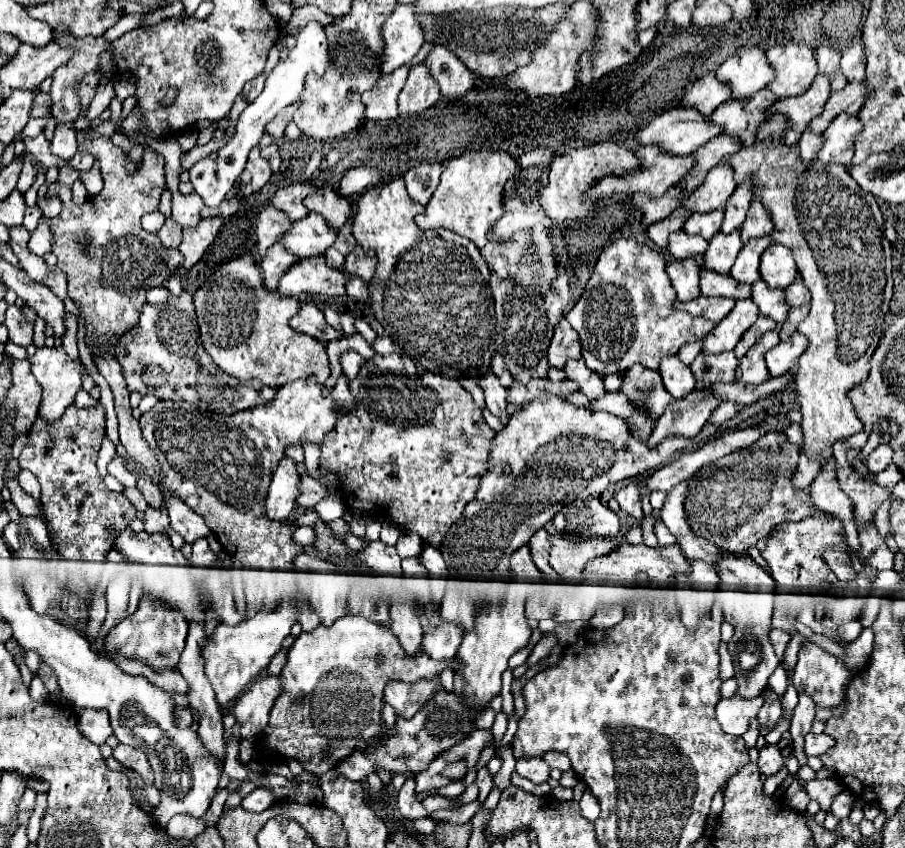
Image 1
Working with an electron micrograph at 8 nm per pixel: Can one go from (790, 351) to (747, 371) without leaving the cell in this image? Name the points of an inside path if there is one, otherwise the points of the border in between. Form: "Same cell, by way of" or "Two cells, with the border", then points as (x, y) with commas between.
Two cells, with the border (771, 377), (768, 367), (766, 367), (765, 356), (781, 340)

